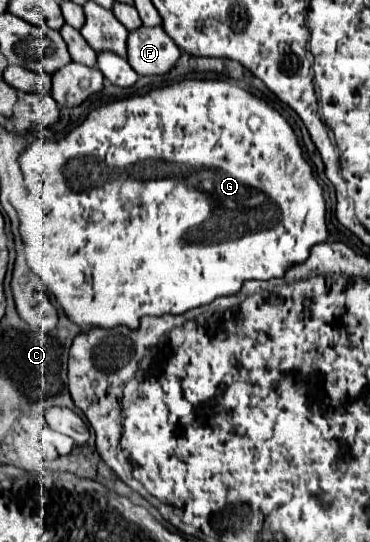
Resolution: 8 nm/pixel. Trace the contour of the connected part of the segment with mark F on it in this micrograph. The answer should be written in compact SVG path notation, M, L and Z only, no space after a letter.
M140 26L128 34L126 42L126 60L140 76L148 74L166 74L176 60L180 58L180 50L174 40L162 30L162 26L146 28Z

